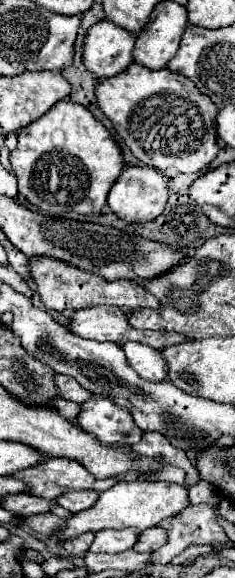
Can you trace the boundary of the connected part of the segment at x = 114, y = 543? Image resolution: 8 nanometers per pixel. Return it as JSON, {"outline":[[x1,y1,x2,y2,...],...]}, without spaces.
{"outline":[[105,529,103,533,95,533,95,541,91,543,93,553,121,553,135,545,137,531,135,529]]}

